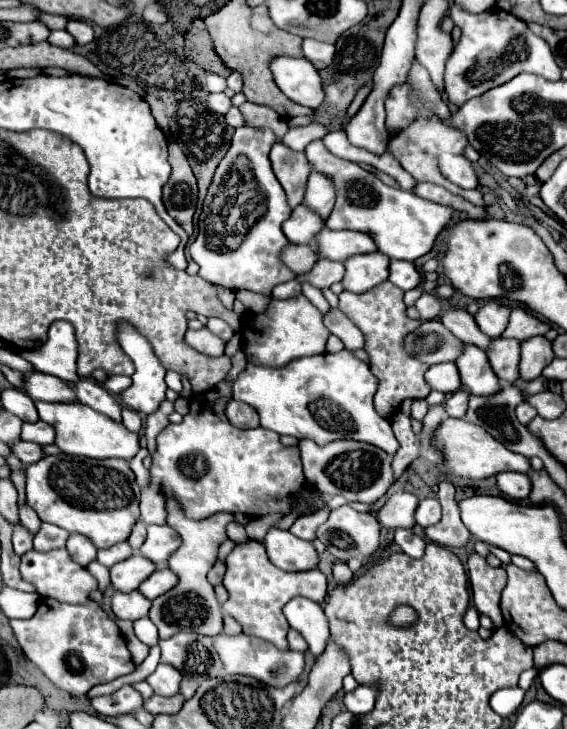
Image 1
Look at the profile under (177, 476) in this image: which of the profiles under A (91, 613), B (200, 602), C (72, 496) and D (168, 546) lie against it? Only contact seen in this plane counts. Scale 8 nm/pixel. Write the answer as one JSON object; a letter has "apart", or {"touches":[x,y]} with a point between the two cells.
{"A":"apart","B":{"touches":[188,515]},"C":{"touches":[139,503]},"D":{"touches":[156,524]}}

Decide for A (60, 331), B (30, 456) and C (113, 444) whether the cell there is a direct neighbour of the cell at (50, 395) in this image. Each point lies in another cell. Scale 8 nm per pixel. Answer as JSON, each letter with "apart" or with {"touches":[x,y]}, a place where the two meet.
{"A":{"touches":[53,375]},"B":"apart","C":{"touches":[55,402]}}

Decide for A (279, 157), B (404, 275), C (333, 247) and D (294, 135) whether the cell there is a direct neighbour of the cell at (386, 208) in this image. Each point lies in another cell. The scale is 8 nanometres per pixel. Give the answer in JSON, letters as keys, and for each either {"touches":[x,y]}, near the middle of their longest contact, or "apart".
{"A":{"touches":[308,160]},"B":{"touches":[402,259]},"C":{"touches":[355,230]},"D":{"touches":[311,141]}}

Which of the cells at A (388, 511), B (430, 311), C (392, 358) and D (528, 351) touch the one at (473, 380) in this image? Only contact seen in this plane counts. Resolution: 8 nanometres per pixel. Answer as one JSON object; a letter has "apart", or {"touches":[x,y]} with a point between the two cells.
{"A":"apart","B":"apart","C":"apart","D":"apart"}

